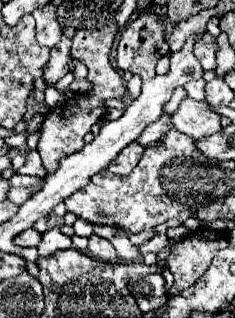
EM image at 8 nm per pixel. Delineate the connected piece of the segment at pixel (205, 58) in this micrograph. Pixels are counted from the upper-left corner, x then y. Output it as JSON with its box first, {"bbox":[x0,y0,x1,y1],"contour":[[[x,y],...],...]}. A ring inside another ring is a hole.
{"bbox":[195,32,217,70],"contour":[[[205,32],[195,44],[195,58],[201,62],[205,70],[215,68],[215,52],[217,52],[217,40],[209,32]]]}

